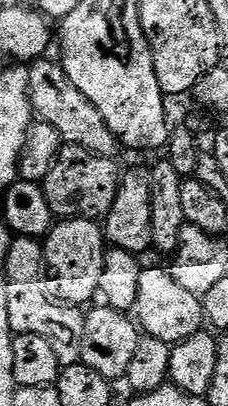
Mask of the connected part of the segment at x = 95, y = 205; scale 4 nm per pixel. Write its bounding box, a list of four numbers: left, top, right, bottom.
[41,144,120,220]

